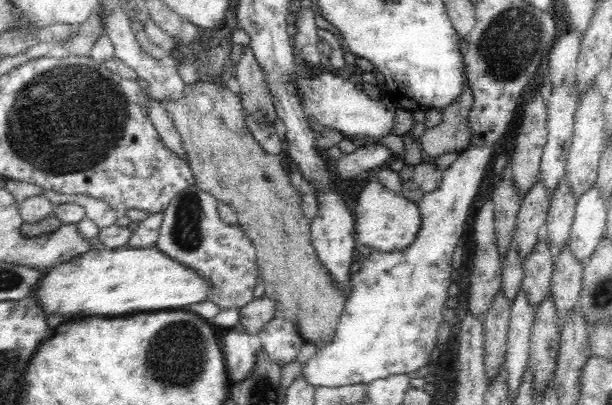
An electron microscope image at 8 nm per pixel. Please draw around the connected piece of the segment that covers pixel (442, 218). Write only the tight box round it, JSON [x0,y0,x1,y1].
[302,142,498,386]

